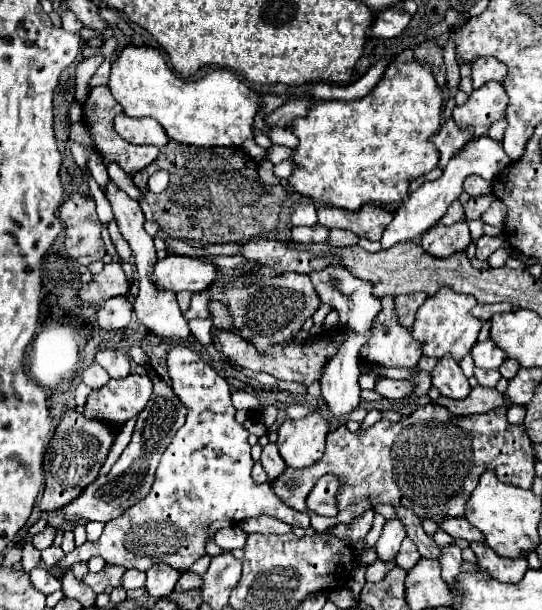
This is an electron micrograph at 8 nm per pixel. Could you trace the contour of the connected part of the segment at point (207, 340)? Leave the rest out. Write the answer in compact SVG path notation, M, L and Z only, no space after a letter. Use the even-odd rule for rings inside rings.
M191 320L189 322L189 328L191 328L191 334L193 334L193 338L199 342L199 344L203 344L203 346L209 346L211 344L211 328L213 328L213 324L211 324L211 320Z

